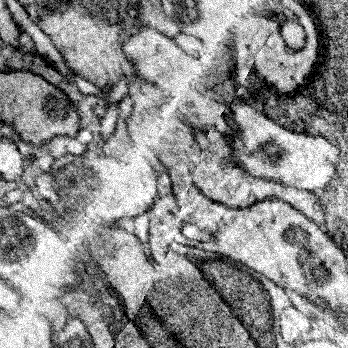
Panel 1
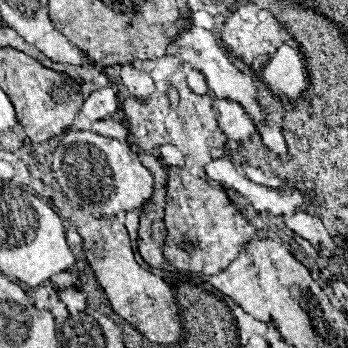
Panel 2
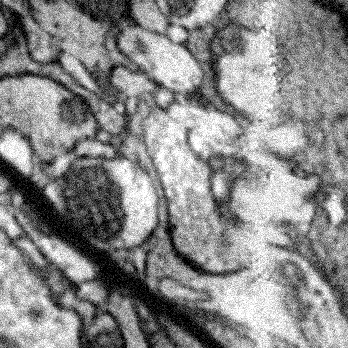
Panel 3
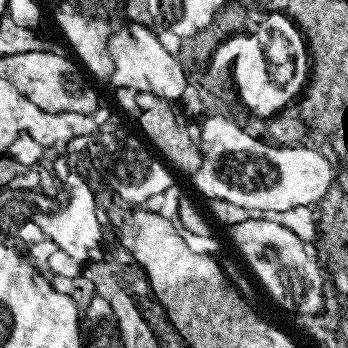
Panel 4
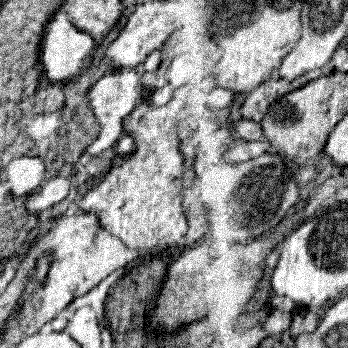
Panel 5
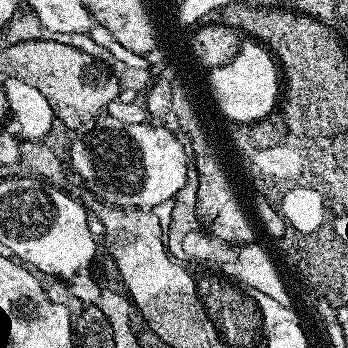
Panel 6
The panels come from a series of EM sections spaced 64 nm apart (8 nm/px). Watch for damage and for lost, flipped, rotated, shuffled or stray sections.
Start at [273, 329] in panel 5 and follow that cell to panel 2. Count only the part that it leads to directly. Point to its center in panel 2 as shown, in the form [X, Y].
[76, 303]

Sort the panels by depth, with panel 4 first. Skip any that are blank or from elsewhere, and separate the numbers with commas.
4, 1, 3, 6, 5, 2

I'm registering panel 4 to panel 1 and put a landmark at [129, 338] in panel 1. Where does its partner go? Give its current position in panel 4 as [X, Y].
[140, 338]

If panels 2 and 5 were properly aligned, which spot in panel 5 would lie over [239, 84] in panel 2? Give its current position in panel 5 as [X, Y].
[107, 60]

